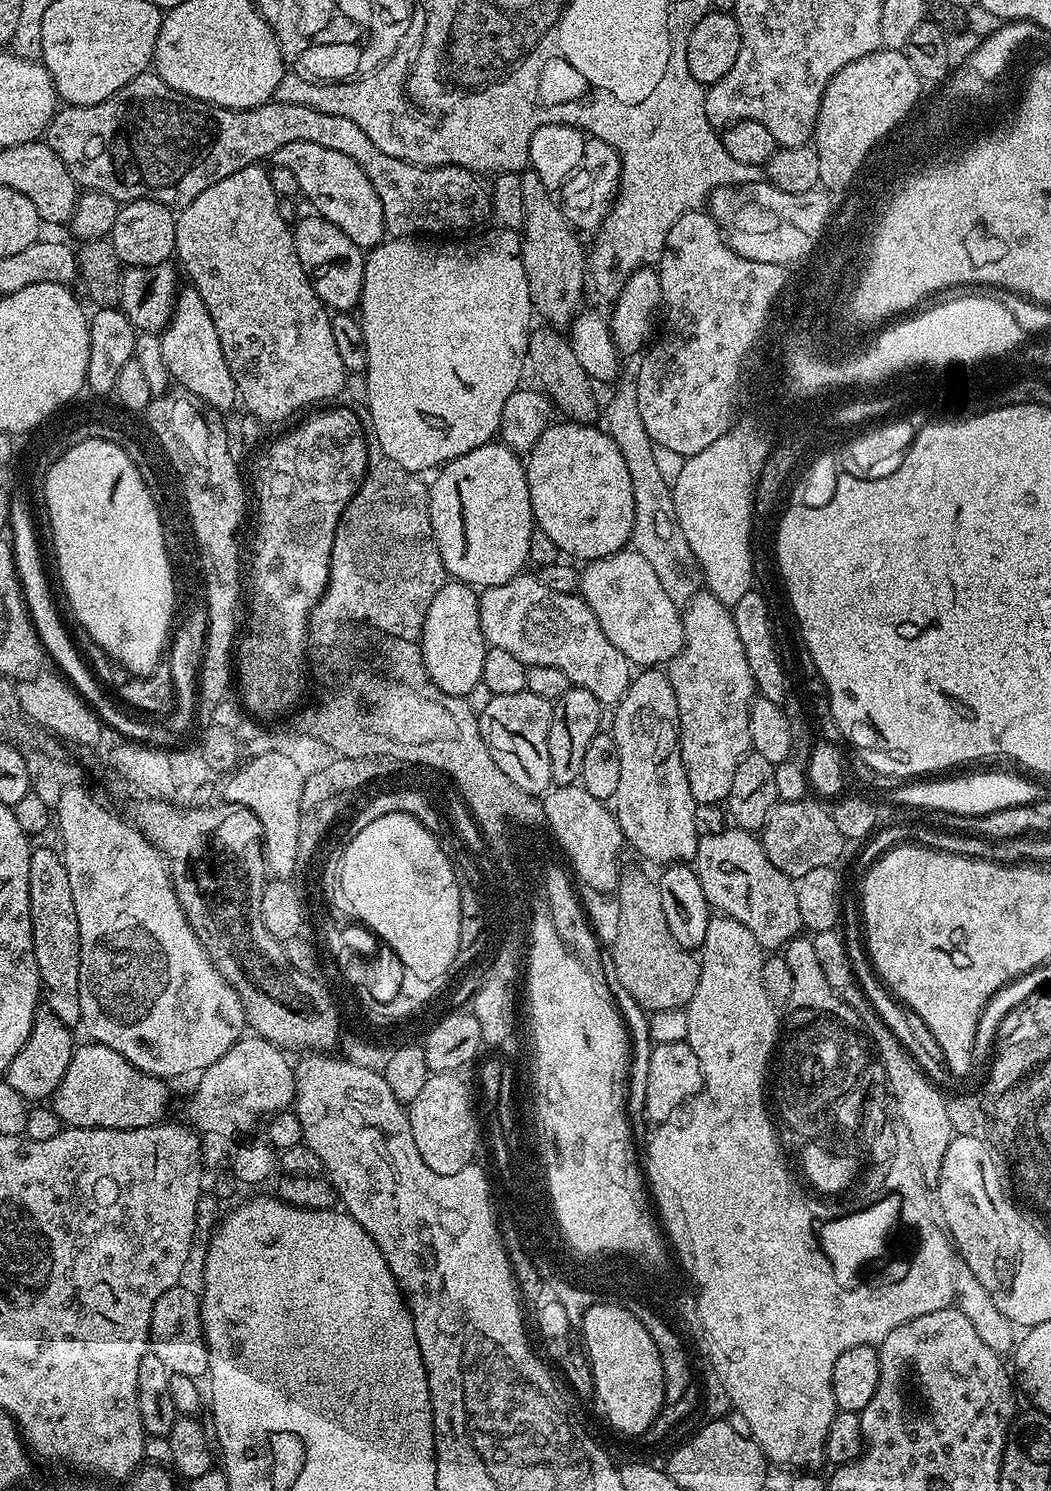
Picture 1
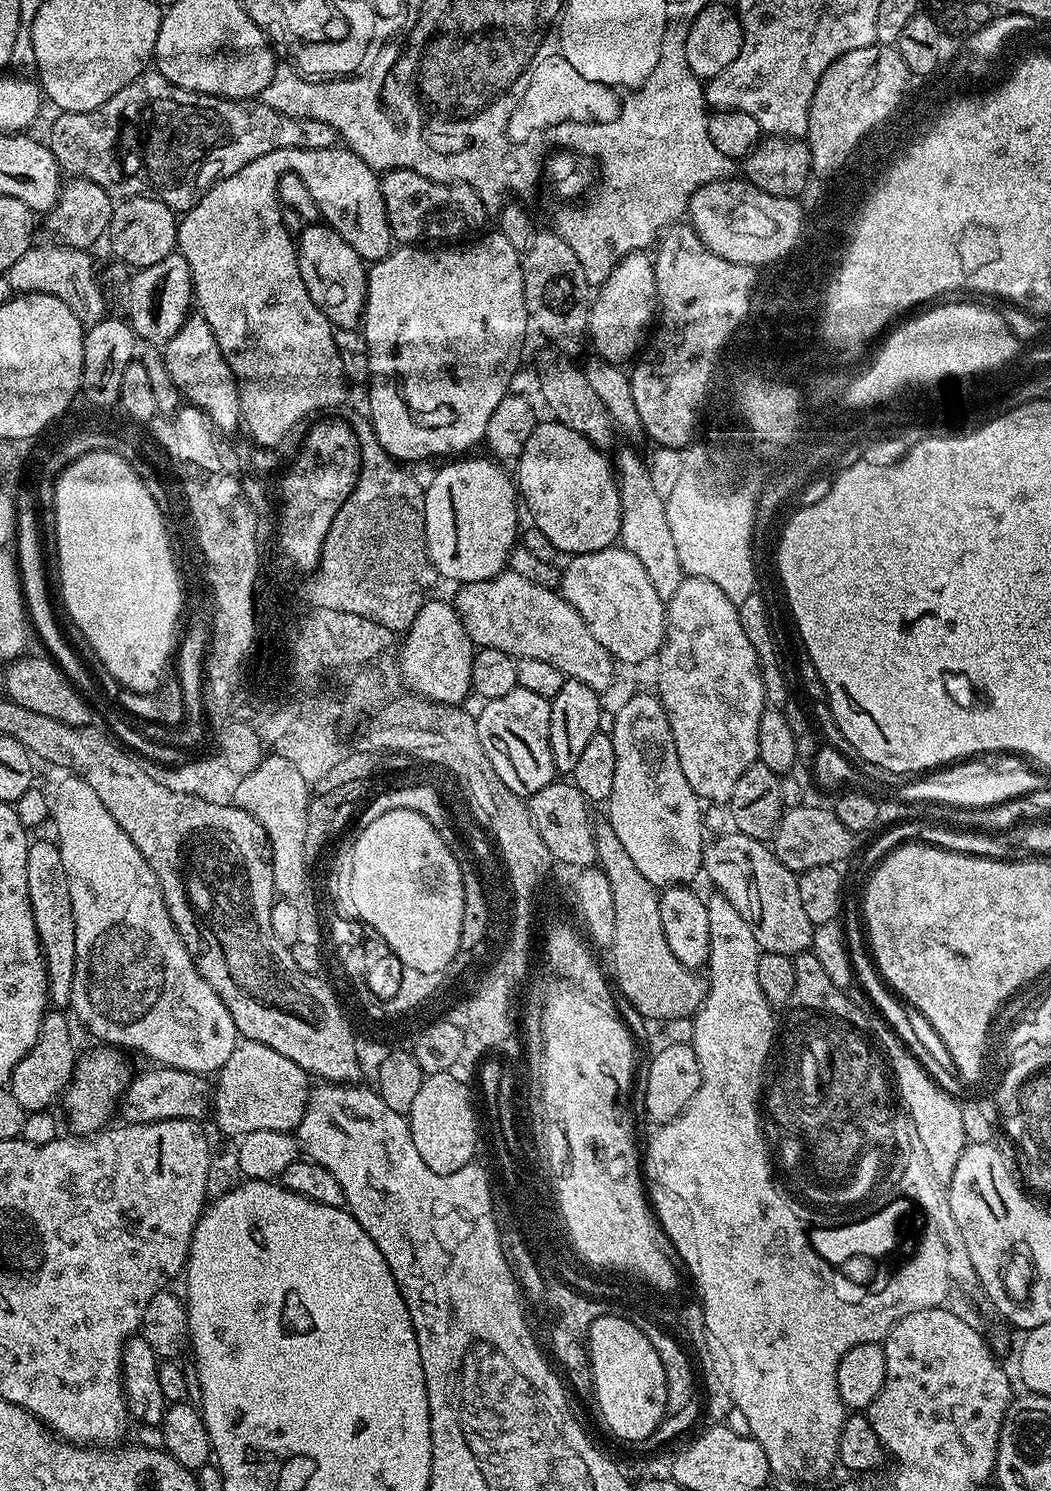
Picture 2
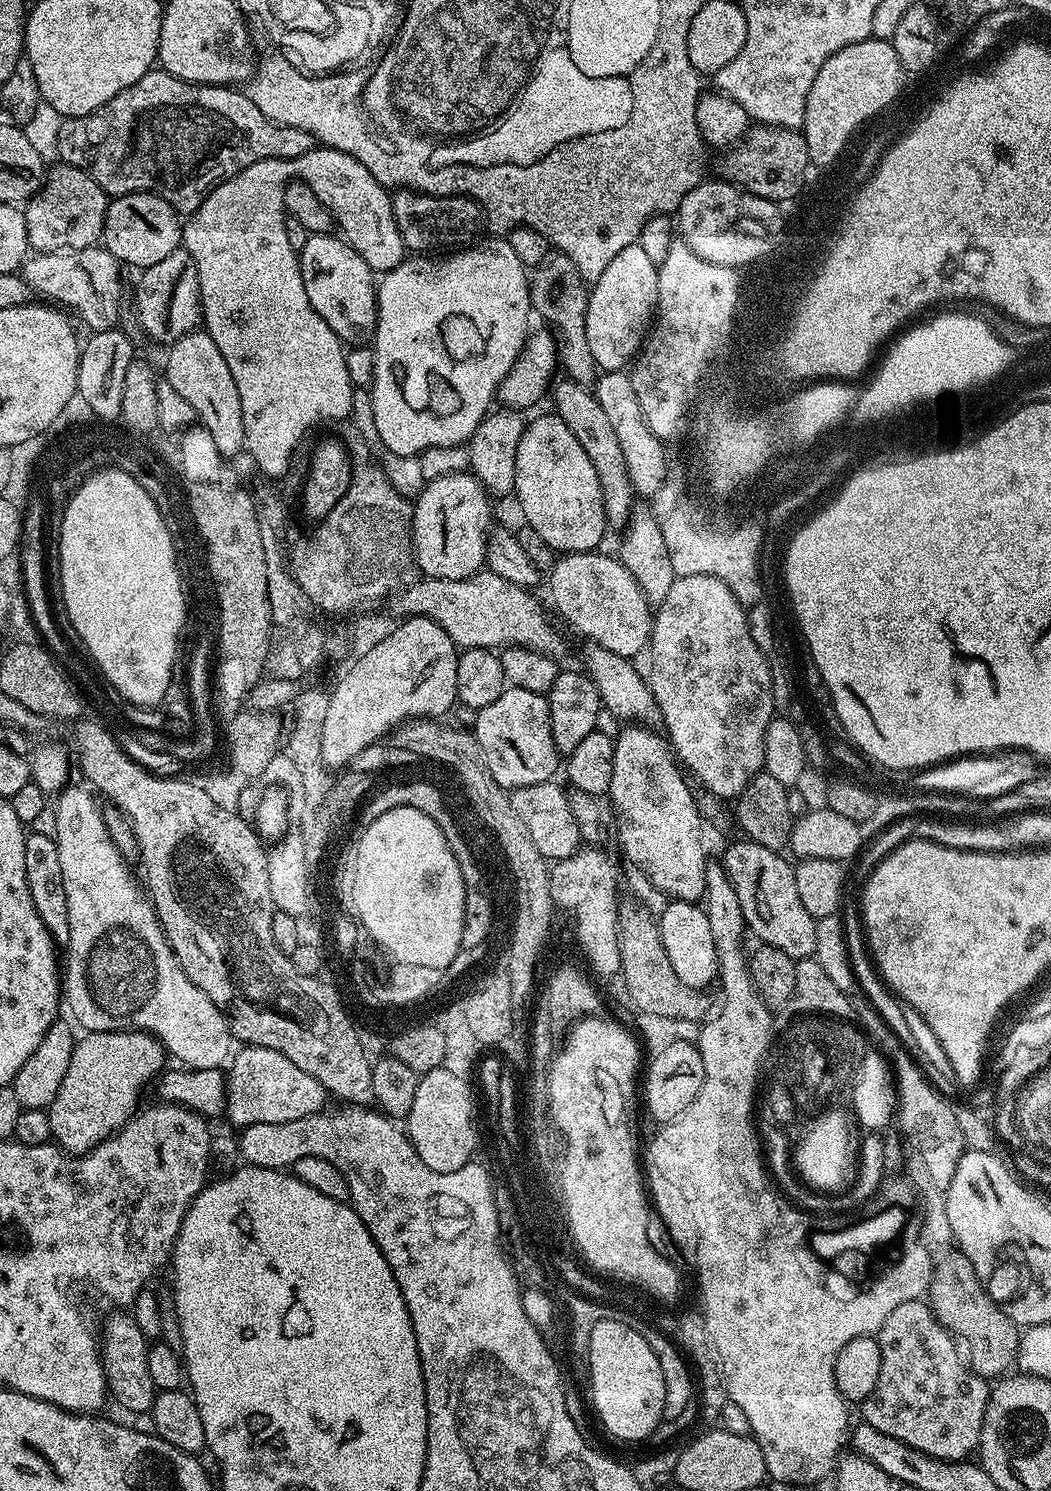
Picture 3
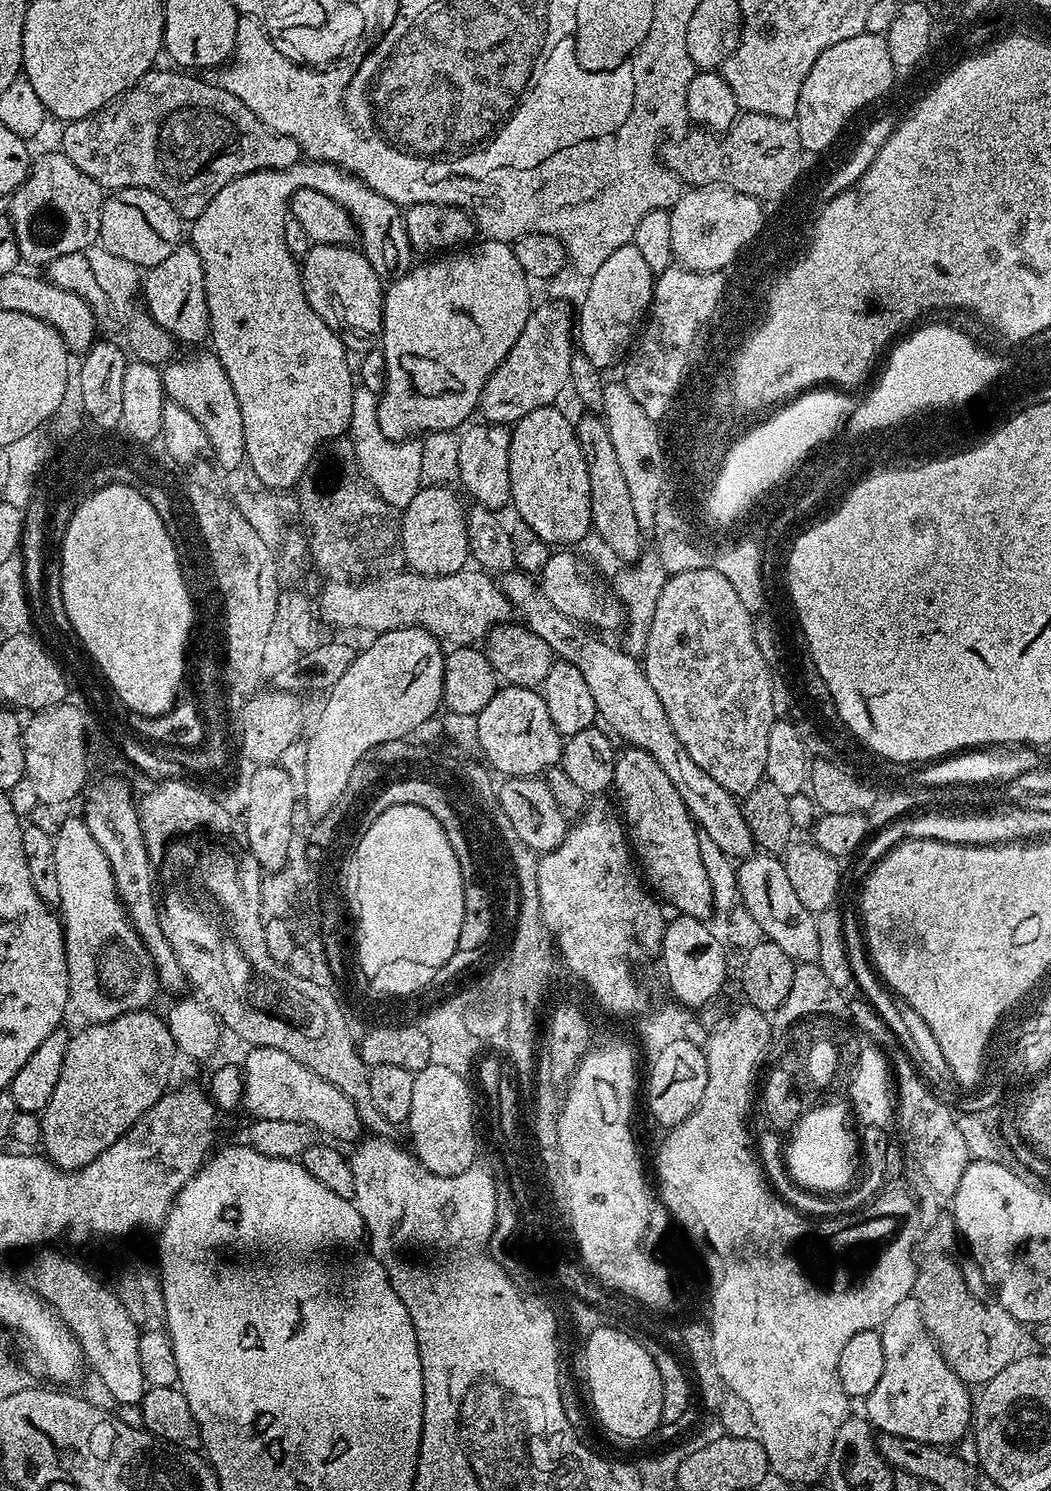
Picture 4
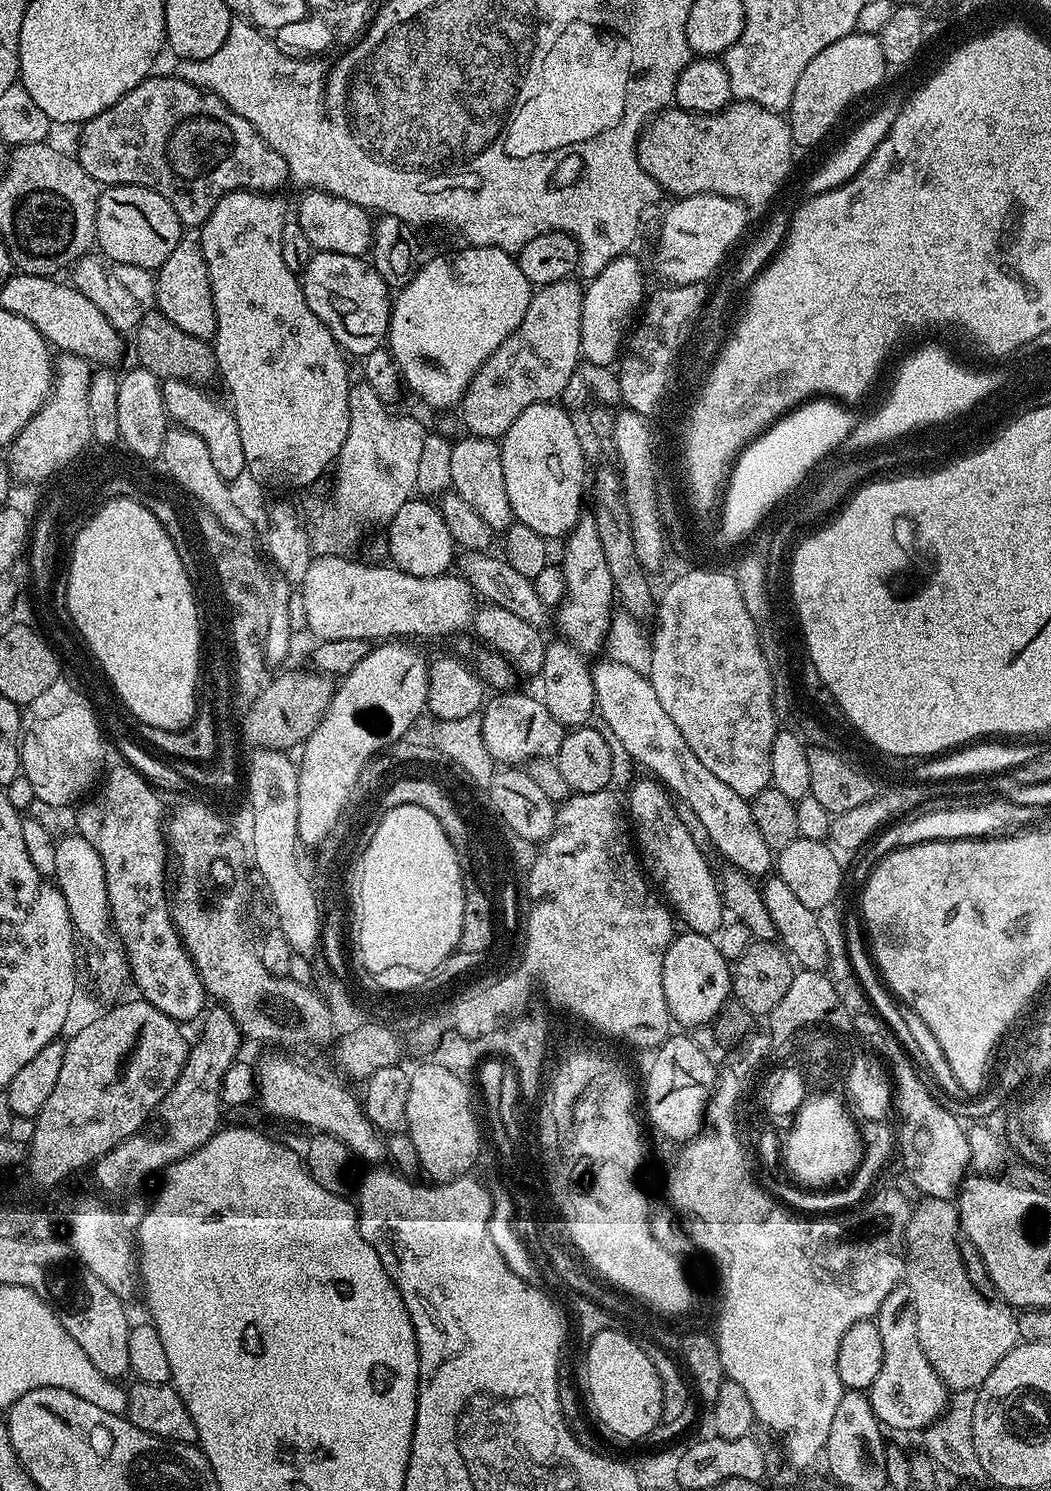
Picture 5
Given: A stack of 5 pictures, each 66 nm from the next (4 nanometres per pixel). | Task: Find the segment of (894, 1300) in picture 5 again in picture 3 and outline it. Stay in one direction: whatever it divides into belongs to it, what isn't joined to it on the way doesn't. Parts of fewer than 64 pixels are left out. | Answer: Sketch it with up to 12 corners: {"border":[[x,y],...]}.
{"border":[[923,1299],[886,1314],[863,1423],[939,1460],[980,1447],[990,1384]]}

